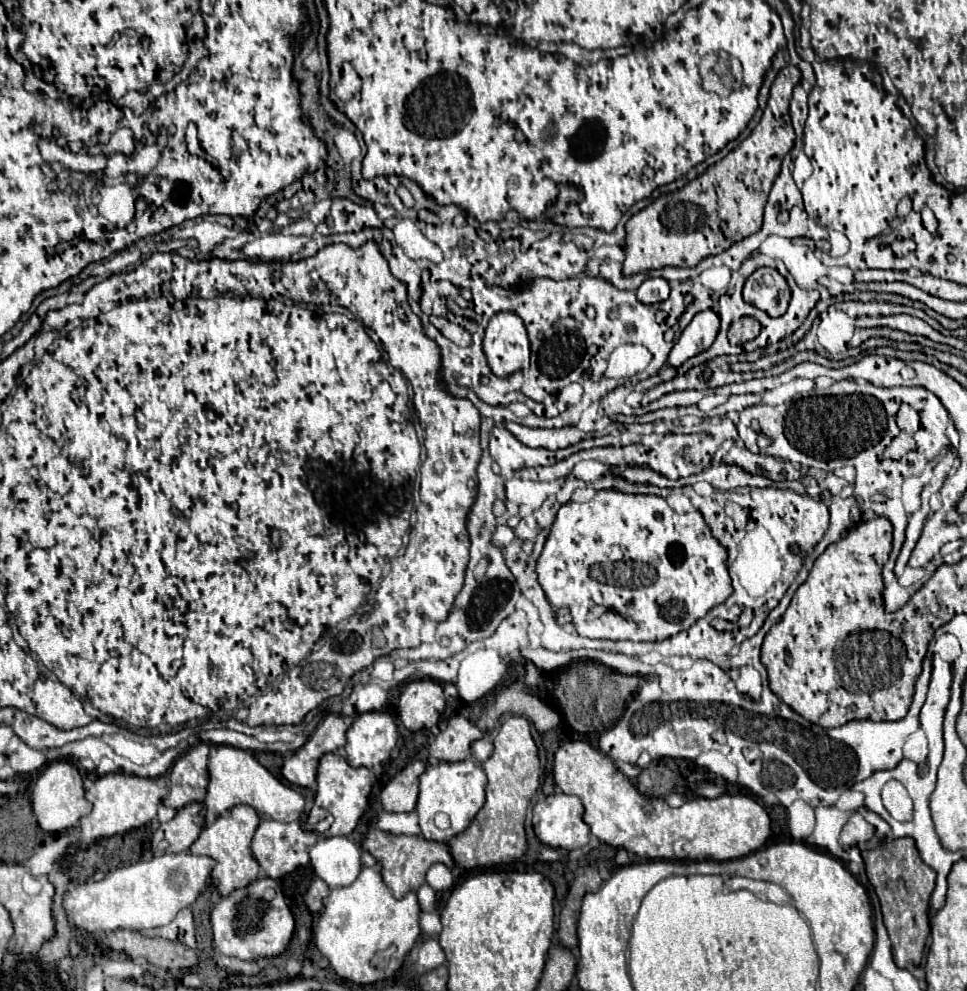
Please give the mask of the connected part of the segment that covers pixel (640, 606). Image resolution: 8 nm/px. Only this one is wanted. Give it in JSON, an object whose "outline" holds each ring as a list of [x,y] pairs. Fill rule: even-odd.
{"outline":[[[610,489],[598,491],[588,503],[570,501],[560,507],[544,551],[538,557],[536,573],[548,601],[572,615],[580,635],[588,639],[664,641],[678,631],[688,629],[714,605],[728,599],[732,585],[726,569],[726,557],[726,549],[712,537],[698,511],[680,515],[672,511],[662,497],[624,495]]]}

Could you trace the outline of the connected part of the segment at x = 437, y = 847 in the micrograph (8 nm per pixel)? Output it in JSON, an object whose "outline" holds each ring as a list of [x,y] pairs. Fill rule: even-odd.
{"outline":[[[368,829],[362,847],[368,853],[372,853],[372,857],[376,861],[380,861],[382,878],[386,885],[392,889],[392,895],[398,899],[402,899],[410,891],[418,891],[418,887],[424,883],[424,877],[426,877],[426,871],[430,869],[430,865],[444,863],[448,869],[454,869],[454,859],[450,857],[448,845],[426,841],[422,835],[390,837],[378,829]]]}

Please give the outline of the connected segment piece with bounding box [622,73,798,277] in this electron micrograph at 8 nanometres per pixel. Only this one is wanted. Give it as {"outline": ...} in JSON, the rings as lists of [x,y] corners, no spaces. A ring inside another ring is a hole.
{"outline":[[[798,73],[776,75],[760,123],[754,127],[750,137],[746,137],[734,151],[730,151],[722,161],[708,167],[700,177],[688,181],[682,189],[660,195],[646,209],[628,219],[624,245],[626,259],[622,263],[624,277],[662,269],[668,265],[694,267],[704,257],[722,253],[732,243],[756,233],[762,227],[762,211],[768,193],[780,173],[784,155],[794,145],[794,129],[788,113],[788,91],[796,85],[796,77]],[[722,221],[728,225],[728,235],[724,235],[720,229]]]}

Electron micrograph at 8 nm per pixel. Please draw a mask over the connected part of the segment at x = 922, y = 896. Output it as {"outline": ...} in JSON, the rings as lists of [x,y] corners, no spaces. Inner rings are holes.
{"outline":[[[910,837],[894,839],[876,849],[864,851],[862,857],[866,863],[868,879],[874,885],[874,891],[880,899],[884,925],[892,941],[894,961],[900,969],[914,971],[924,957],[926,939],[930,935],[928,901],[935,887],[936,873],[920,859],[916,845],[912,849]]]}

